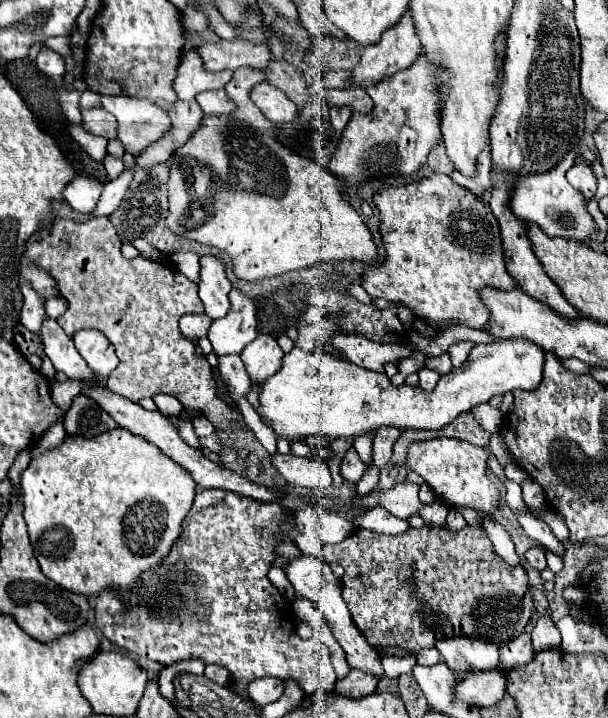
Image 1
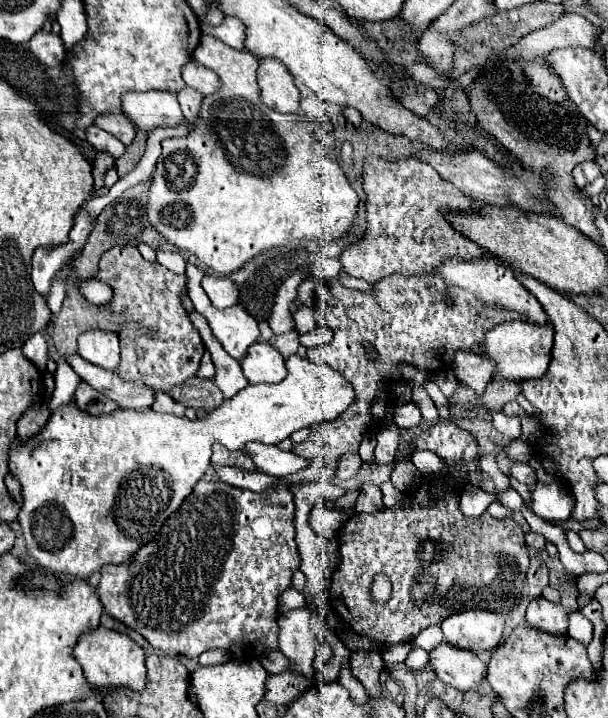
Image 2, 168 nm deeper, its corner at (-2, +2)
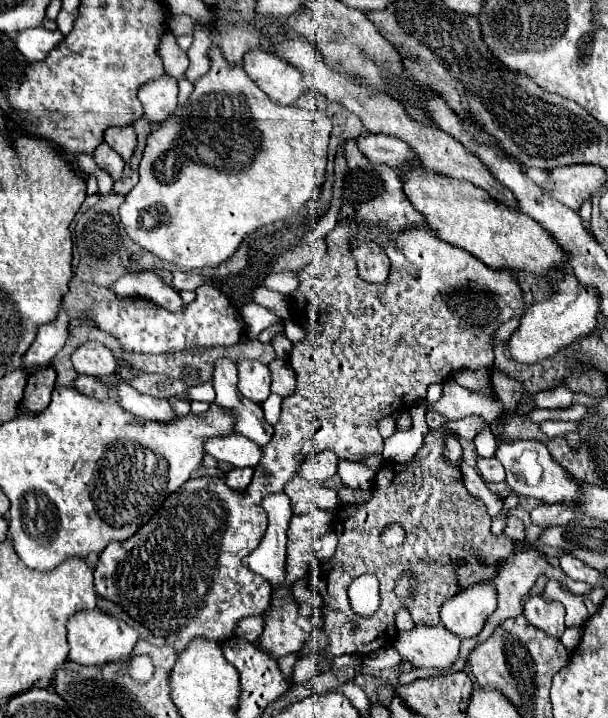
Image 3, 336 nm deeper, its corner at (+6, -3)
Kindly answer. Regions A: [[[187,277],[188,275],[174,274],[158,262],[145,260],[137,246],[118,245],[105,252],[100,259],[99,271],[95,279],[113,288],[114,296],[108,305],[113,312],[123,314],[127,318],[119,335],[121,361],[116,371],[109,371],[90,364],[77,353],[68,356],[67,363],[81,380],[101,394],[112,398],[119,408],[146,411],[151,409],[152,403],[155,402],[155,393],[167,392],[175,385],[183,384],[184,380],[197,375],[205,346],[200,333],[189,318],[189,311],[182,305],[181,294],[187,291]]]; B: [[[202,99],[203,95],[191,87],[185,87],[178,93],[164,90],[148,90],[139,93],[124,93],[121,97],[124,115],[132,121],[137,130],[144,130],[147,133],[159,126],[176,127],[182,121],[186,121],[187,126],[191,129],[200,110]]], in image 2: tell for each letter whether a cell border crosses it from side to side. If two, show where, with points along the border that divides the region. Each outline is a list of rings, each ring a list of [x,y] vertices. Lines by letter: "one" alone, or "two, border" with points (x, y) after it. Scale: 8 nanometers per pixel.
A: two, border (116, 371), (115, 373), (122, 379), (139, 380), (155, 392)
B: two, border (177, 93), (176, 97), (185, 120)

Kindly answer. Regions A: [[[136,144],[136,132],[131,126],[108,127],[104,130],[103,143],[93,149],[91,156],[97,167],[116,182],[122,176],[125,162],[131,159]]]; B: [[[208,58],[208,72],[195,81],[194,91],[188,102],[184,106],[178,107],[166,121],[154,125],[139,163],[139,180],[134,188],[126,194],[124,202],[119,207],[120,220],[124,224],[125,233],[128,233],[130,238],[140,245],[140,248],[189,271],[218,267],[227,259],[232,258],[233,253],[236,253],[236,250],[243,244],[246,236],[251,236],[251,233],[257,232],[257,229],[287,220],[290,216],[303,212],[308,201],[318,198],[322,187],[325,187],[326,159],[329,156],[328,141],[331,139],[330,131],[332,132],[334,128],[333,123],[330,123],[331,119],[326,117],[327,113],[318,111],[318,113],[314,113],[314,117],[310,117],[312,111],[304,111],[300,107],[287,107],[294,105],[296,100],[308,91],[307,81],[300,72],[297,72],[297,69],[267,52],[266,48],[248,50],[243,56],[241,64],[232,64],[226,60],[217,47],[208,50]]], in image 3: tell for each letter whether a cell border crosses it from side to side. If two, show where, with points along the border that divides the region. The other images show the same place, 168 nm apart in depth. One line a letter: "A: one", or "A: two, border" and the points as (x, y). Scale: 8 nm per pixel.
A: two, border (103, 142), (114, 151), (124, 162)
B: two, border (241, 64), (249, 78), (273, 102), (286, 106)

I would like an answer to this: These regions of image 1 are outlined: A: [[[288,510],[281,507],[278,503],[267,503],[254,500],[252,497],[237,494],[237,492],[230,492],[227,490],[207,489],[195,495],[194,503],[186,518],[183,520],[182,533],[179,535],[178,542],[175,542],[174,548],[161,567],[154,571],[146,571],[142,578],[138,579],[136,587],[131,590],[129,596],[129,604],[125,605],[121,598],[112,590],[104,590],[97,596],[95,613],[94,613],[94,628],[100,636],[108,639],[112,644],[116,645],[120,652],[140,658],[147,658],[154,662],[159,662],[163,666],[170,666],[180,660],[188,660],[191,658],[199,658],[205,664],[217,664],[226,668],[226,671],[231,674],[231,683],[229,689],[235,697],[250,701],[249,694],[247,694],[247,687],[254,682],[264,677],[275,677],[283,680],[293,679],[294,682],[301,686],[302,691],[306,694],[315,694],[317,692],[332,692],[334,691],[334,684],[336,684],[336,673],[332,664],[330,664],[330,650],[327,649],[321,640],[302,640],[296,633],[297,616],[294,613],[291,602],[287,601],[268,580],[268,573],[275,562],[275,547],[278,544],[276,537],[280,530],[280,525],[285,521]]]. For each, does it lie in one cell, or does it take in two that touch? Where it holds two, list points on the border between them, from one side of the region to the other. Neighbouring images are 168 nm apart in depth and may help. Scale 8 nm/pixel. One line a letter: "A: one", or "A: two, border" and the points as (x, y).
A: one

